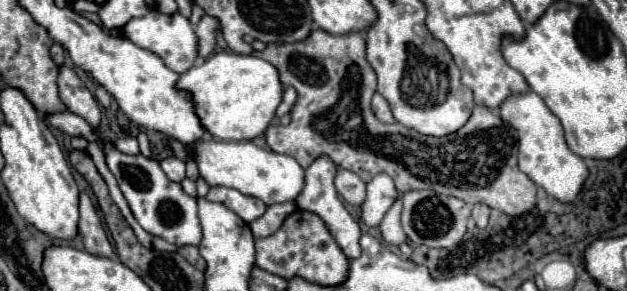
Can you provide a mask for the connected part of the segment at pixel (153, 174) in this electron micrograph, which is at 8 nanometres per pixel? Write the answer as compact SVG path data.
M106 144L106 162L112 174L116 176L120 190L130 204L130 210L134 212L136 220L140 222L144 230L176 246L188 246L188 244L198 246L200 244L202 228L200 228L198 214L196 214L196 198L188 196L178 182L172 182L156 160L146 158L142 154L128 156L128 154L118 152L112 144Z

